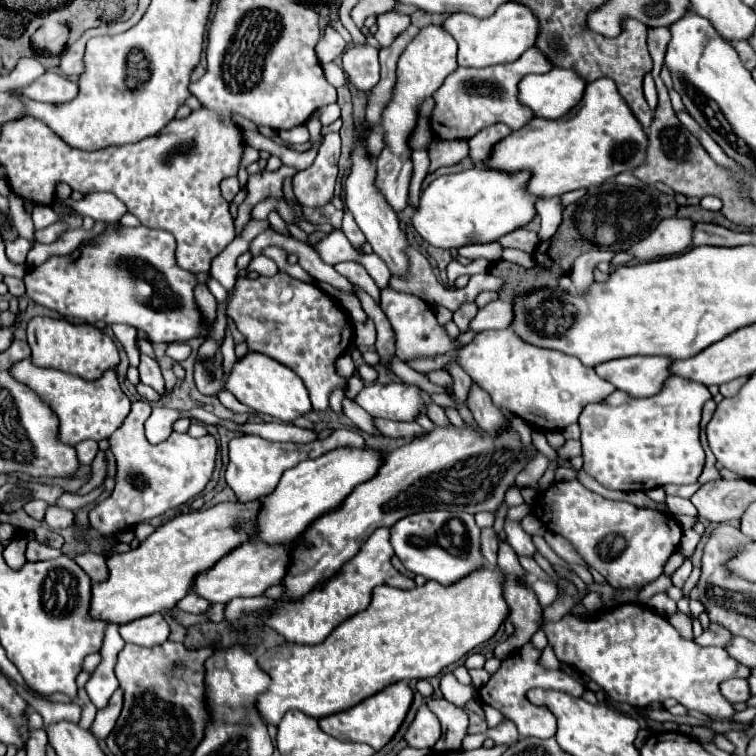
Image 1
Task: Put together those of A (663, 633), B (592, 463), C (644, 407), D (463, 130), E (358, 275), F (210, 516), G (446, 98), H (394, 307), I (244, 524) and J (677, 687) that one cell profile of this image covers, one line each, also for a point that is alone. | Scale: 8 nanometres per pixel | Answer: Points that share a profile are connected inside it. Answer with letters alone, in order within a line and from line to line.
A J
B C
D G
E
F I
H

